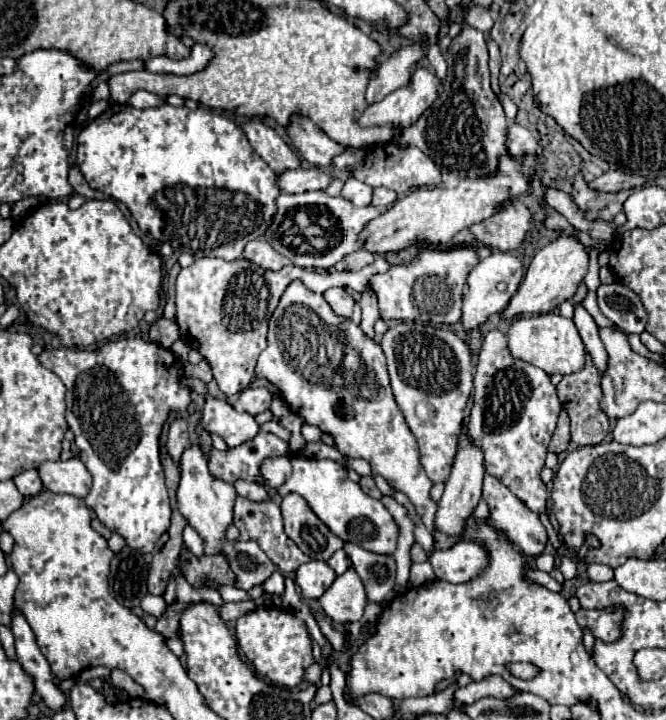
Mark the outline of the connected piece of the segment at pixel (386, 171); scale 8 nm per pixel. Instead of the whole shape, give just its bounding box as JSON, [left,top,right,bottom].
[353,145,441,195]

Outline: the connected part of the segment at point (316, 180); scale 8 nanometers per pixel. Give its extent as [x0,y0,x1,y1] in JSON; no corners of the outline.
[277,167,331,193]

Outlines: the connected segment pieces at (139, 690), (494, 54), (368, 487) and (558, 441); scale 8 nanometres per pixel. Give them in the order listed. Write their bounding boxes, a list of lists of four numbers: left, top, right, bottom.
[[111,669,145,697],[487,37,501,93],[359,477,383,499],[549,409,571,453]]

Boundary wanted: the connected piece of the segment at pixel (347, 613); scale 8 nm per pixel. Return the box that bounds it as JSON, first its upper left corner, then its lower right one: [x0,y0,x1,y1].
[319,567,367,623]

